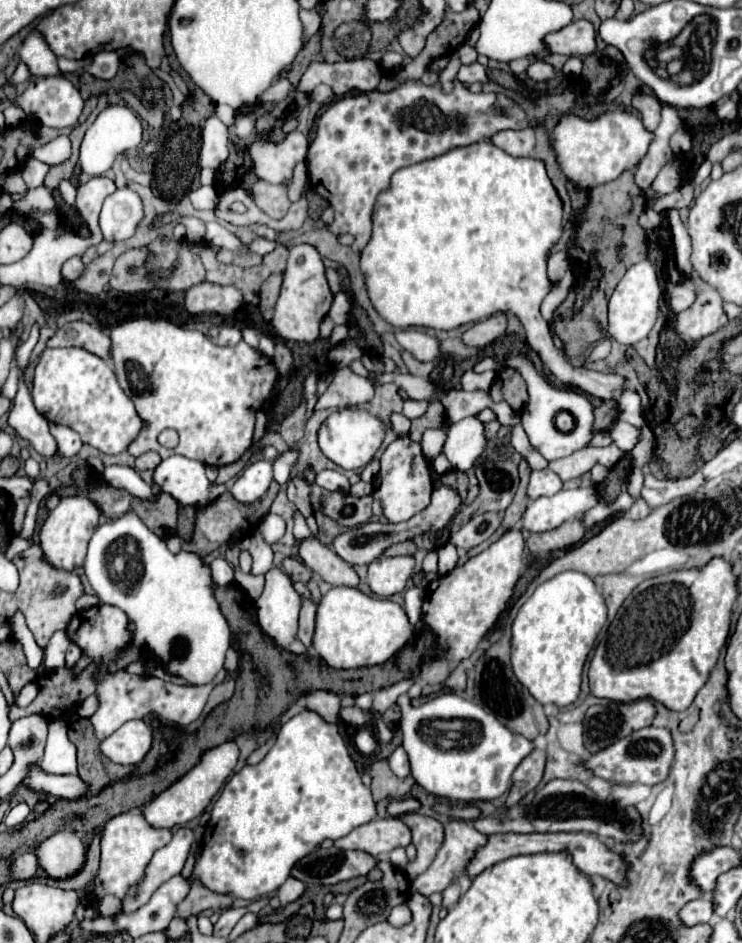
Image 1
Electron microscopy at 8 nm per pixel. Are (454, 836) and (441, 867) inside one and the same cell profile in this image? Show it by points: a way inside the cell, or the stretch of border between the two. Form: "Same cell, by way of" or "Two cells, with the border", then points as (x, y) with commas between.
Same cell, by way of (447, 866)

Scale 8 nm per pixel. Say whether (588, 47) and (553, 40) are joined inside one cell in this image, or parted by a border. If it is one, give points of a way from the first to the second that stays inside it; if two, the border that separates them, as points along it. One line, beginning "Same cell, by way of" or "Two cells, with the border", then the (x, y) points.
Same cell, by way of (571, 43)

